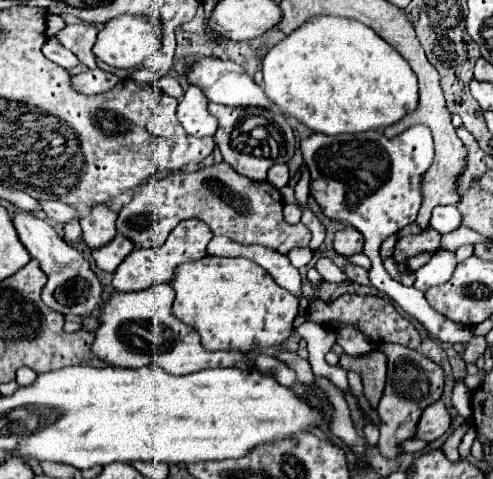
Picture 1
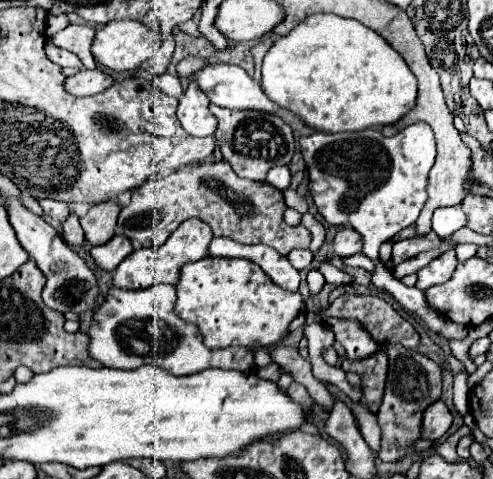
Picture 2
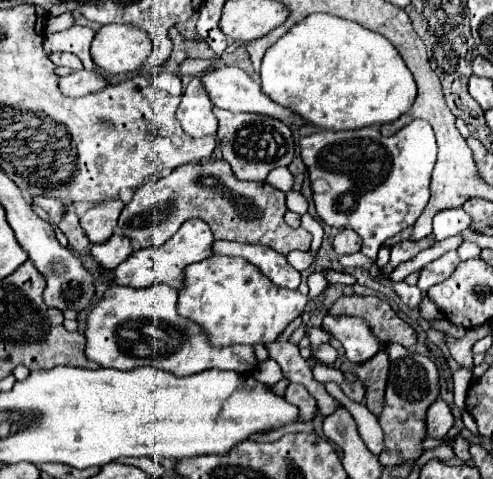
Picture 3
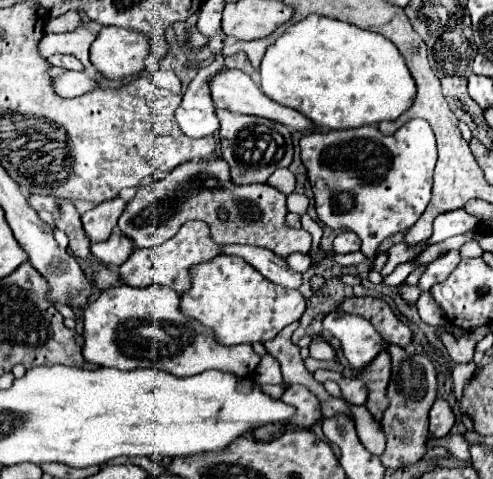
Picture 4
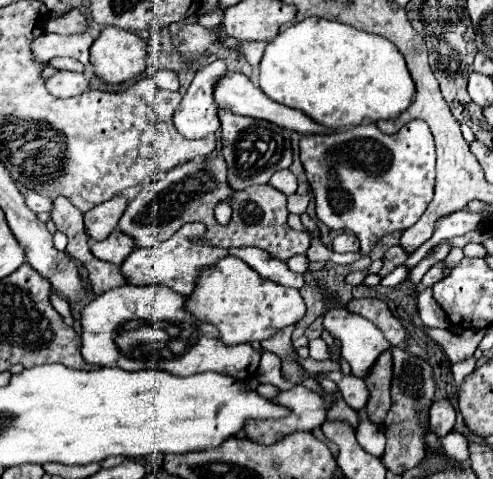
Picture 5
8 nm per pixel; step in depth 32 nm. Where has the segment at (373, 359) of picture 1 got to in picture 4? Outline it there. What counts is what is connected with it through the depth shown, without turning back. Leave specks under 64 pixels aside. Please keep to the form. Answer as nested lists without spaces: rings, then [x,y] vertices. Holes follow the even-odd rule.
[[[382,350],[368,366],[358,370],[356,376],[368,388],[366,408],[372,412],[372,416],[376,420],[380,420],[384,408],[388,406],[388,398],[386,398],[386,386],[390,380],[390,356],[388,356],[388,352]]]

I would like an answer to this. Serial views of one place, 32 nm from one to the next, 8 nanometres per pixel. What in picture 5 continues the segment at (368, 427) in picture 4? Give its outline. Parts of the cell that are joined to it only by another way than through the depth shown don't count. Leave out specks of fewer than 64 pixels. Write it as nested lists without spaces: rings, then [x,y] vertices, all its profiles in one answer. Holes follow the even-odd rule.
[[[356,410],[358,414],[358,426],[356,426],[356,438],[360,446],[372,454],[372,456],[382,456],[384,454],[384,434],[382,428],[376,424],[370,424],[366,418],[366,410]]]

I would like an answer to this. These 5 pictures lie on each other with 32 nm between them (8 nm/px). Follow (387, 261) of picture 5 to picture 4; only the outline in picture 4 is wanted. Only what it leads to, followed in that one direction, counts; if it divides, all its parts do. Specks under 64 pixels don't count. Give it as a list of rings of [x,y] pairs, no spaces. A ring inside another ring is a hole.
[[[405,242],[393,245],[388,250],[388,262],[386,262],[386,266],[380,270],[380,274],[382,274],[382,276],[390,274],[398,264],[412,260],[412,258],[420,254],[420,250],[426,248],[426,246],[428,246],[428,242],[420,242],[420,244],[414,244],[414,246],[412,246],[412,244],[406,244]]]

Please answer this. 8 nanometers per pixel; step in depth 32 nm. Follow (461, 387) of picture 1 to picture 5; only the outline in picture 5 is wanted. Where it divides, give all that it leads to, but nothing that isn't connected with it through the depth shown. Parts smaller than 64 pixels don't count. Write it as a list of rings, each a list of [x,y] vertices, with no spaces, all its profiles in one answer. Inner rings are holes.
[[[474,358],[464,360],[464,362],[458,362],[458,364],[454,364],[454,366],[452,366],[452,376],[454,376],[456,390],[460,390],[460,386],[462,386],[464,378],[466,378],[468,374],[472,374],[472,372],[474,372],[474,368],[476,368],[476,360],[474,360]]]

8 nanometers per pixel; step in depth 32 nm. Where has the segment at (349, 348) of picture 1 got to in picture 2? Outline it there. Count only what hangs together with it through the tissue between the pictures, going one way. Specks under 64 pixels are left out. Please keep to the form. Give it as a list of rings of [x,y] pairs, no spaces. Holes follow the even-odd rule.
[[[328,320],[326,324],[336,334],[336,340],[344,346],[348,358],[360,360],[378,350],[378,344],[354,320]]]

